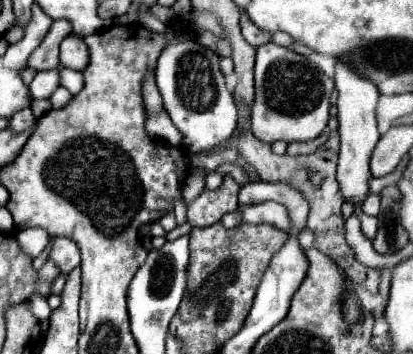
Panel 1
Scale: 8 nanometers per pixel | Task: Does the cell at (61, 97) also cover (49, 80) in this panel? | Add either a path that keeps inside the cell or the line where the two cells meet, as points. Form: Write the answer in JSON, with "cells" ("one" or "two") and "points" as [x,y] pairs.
{"cells":"two","points":[[49,100],[49,97],[51,97],[51,95],[53,95],[53,93],[61,86]]}

